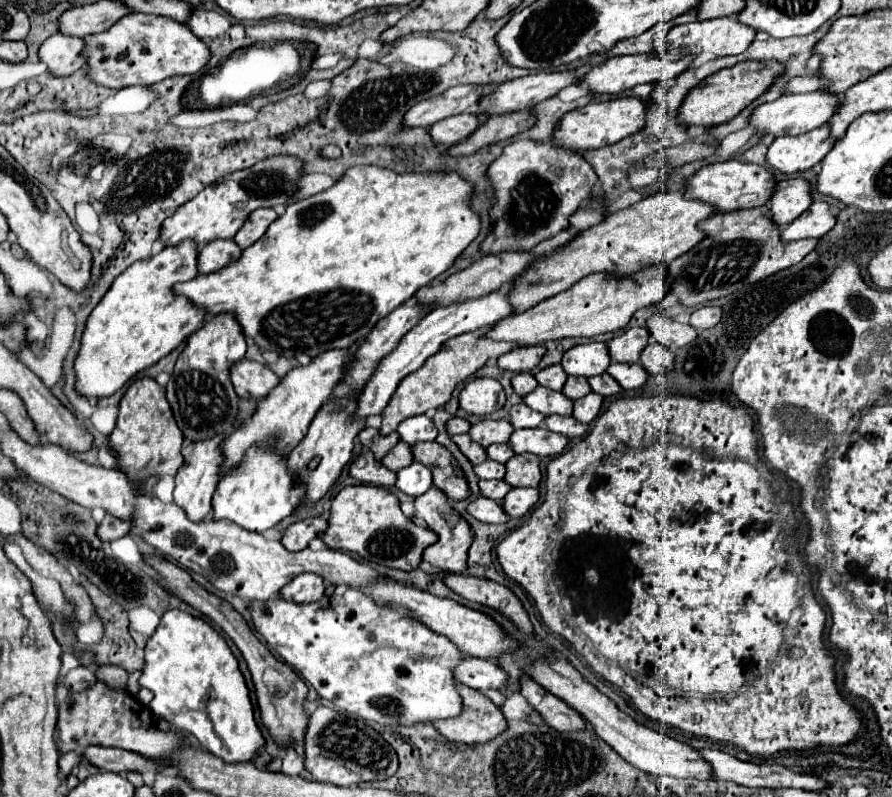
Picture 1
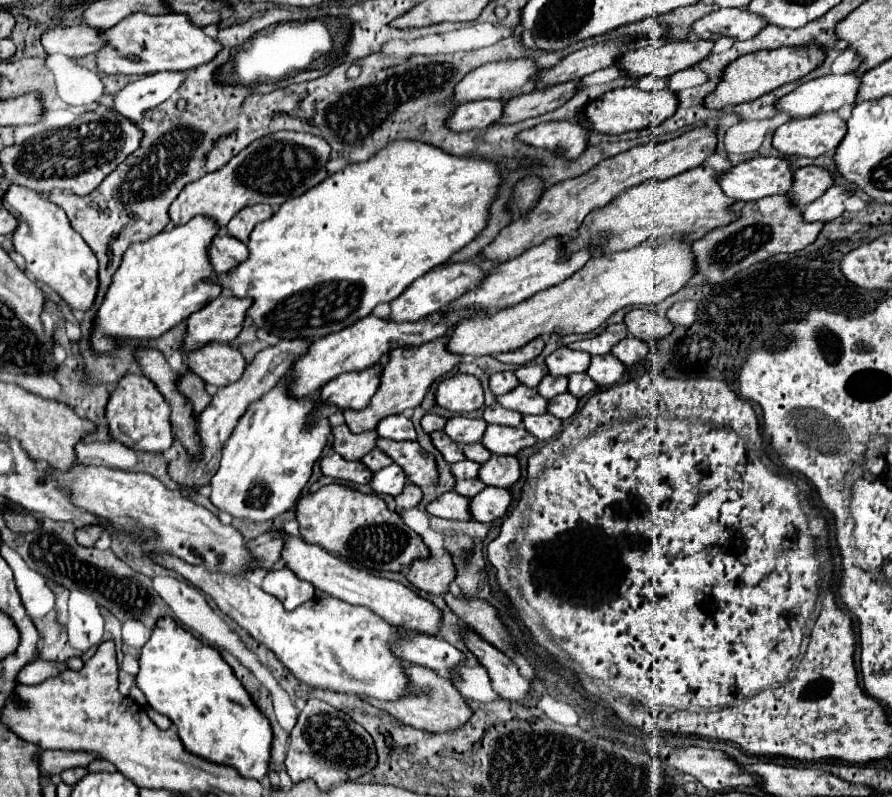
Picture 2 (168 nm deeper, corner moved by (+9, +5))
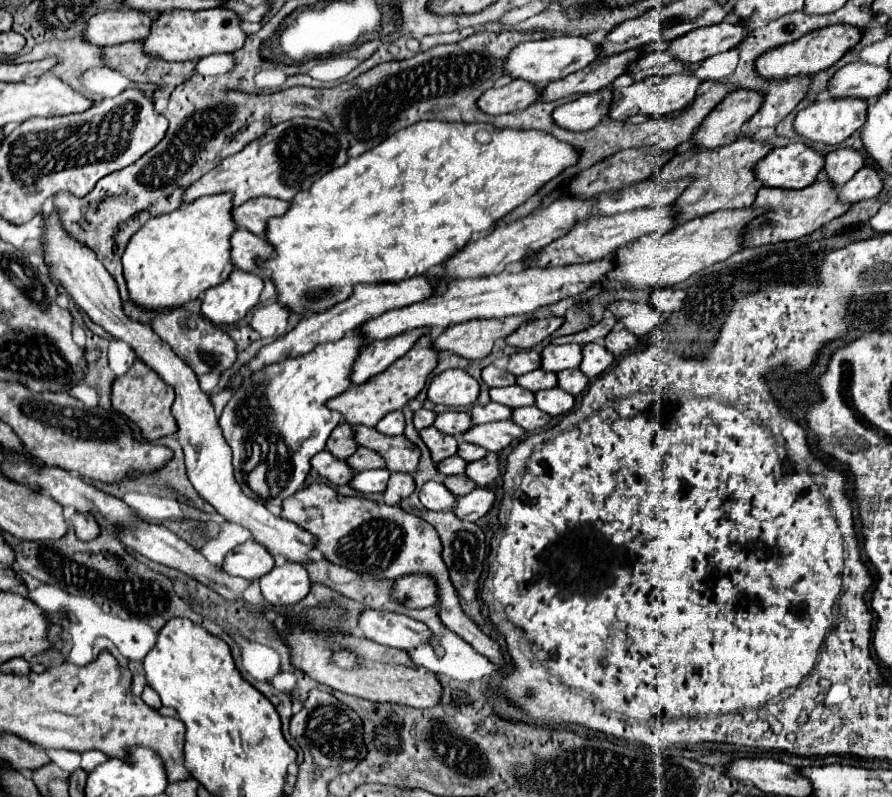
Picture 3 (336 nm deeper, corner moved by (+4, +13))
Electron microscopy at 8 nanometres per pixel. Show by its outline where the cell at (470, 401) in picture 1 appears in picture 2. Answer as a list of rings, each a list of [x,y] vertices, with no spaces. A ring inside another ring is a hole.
[[[471,374],[445,378],[437,388],[437,404],[457,414],[475,412],[483,406],[483,386]]]

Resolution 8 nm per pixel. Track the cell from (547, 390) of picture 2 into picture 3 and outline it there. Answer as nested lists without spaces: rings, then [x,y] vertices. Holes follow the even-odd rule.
[[[532,370],[526,376],[518,376],[516,384],[530,390],[530,392],[538,392],[544,388],[554,388],[556,386],[556,374],[544,372],[544,370]]]

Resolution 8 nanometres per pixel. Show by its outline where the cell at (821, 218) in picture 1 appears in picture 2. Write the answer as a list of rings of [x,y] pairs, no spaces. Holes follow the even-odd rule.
[[[831,186],[823,196],[813,200],[805,208],[803,218],[807,222],[831,222],[845,212],[843,202],[847,196],[849,196],[849,192],[843,186]]]

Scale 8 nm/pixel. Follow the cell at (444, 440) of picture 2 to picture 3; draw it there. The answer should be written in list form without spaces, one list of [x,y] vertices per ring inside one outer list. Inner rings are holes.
[[[434,426],[420,430],[420,438],[422,438],[424,444],[428,446],[430,456],[432,456],[434,462],[440,462],[440,460],[444,460],[444,458],[448,458],[448,456],[454,456],[456,450],[458,450],[456,438],[450,436],[450,434],[438,432]]]

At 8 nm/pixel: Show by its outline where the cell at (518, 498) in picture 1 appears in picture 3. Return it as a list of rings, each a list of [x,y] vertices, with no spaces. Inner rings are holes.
[[[476,488],[472,490],[468,496],[456,498],[454,504],[454,514],[460,520],[468,520],[468,522],[476,522],[478,518],[482,518],[494,504],[494,494],[488,488]]]

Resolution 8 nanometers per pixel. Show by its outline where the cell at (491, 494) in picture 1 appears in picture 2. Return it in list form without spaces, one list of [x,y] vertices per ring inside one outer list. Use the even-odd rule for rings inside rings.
[[[477,478],[475,480],[457,480],[457,484],[455,484],[455,492],[459,492],[461,496],[467,496],[467,498],[477,496],[483,488],[485,488],[485,484],[479,482]]]

